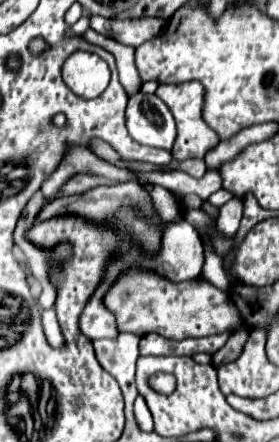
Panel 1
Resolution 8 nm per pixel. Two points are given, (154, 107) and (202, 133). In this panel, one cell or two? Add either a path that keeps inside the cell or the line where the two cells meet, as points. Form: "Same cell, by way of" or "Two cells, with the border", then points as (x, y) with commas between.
Two cells, with the border (156, 93), (156, 96), (168, 105), (175, 118), (177, 136), (171, 150)

